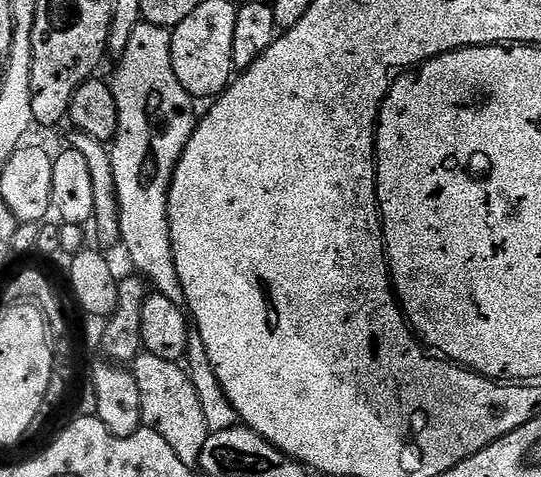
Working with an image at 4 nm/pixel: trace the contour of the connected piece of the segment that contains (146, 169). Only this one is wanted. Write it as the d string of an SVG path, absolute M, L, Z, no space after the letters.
M140 22L125 46L125 54L118 57L119 69L110 81L117 98L119 129L110 145L113 178L117 182L121 248L127 251L136 273L154 291L169 302L187 307L185 290L175 269L175 255L171 245L171 219L167 196L171 179L191 135L195 133L196 101L173 74L171 32L161 26Z

